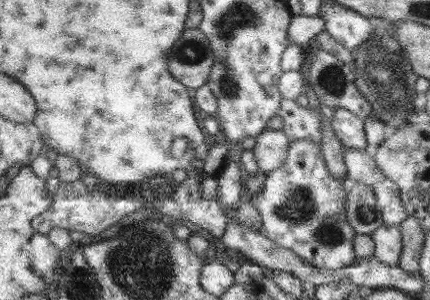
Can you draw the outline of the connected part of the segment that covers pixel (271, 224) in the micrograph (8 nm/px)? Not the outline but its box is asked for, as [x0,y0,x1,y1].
[250,142,356,270]

